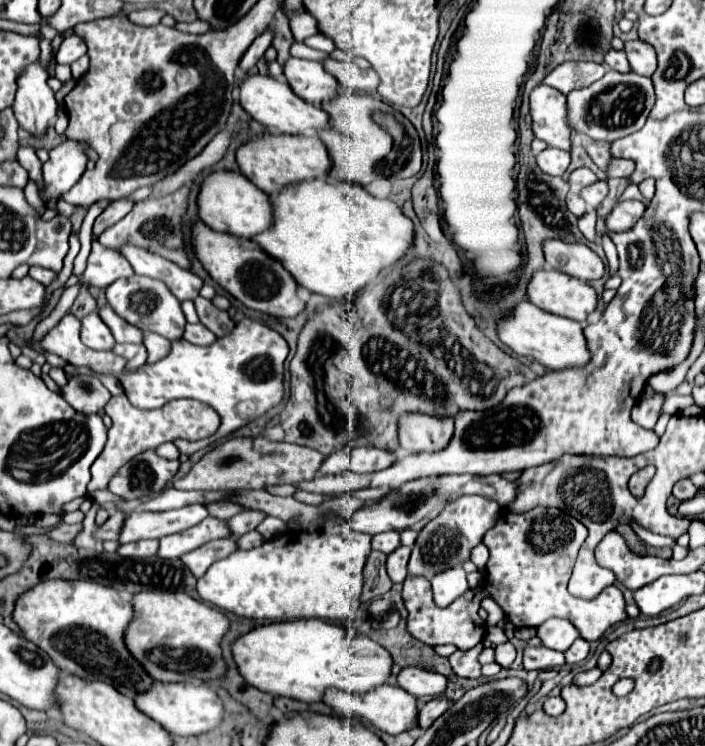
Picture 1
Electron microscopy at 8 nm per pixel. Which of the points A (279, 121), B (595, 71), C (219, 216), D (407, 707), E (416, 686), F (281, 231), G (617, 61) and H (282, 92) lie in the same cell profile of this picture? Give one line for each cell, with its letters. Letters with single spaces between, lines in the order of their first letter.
A H
B
C
D
E
F
G

